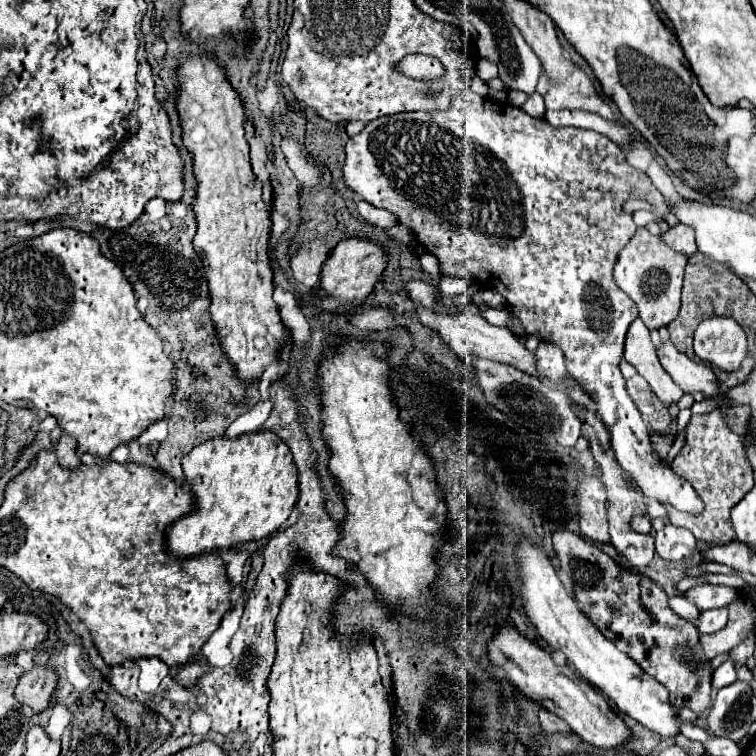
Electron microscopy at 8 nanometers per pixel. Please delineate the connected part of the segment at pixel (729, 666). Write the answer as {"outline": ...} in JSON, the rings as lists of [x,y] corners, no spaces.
{"outline":[[[728,658],[724,664],[720,664],[720,666],[714,670],[714,678],[712,678],[712,690],[714,690],[716,694],[720,688],[724,688],[724,686],[732,684],[734,680],[736,680],[734,662]]]}

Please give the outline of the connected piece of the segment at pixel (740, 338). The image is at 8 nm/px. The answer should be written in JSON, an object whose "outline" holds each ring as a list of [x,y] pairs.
{"outline":[[[710,318],[696,328],[694,352],[704,364],[732,372],[738,370],[746,350],[746,334],[730,318]]]}

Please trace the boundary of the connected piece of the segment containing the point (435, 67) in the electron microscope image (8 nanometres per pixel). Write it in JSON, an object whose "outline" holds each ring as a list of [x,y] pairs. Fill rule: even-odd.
{"outline":[[[410,54],[408,58],[404,58],[404,62],[400,62],[400,70],[420,80],[436,80],[444,72],[444,68],[436,58],[422,54]]]}

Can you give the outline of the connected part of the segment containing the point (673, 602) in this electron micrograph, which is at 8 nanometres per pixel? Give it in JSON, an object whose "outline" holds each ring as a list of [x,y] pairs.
{"outline":[[[675,596],[669,598],[670,608],[679,616],[687,621],[695,623],[699,618],[699,610],[696,606],[690,603],[686,598]]]}

